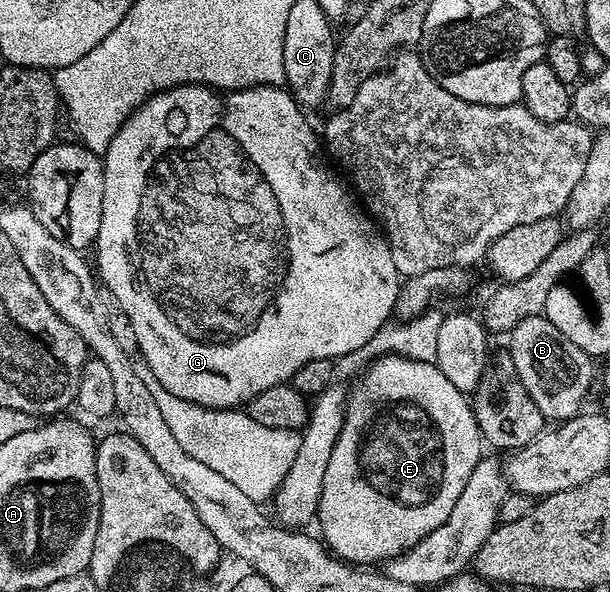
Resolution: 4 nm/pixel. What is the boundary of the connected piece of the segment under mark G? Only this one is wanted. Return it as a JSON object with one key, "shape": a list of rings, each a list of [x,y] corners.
{"shape":[[[177,86],[174,90],[165,90],[145,101],[119,128],[115,140],[111,140],[109,151],[103,156],[105,167],[103,220],[99,220],[99,236],[95,243],[95,251],[97,250],[95,270],[104,289],[109,290],[111,296],[115,296],[115,300],[119,300],[131,328],[135,328],[135,340],[140,357],[150,366],[151,371],[155,372],[156,379],[167,388],[168,392],[174,396],[179,396],[181,400],[193,401],[195,404],[207,407],[207,409],[215,410],[232,410],[244,407],[255,396],[259,396],[259,392],[267,392],[267,388],[275,388],[288,383],[295,376],[295,372],[299,372],[299,368],[303,368],[303,364],[307,364],[311,360],[323,360],[324,358],[340,360],[344,354],[354,353],[356,355],[363,348],[363,344],[367,344],[367,340],[374,338],[394,317],[403,279],[401,273],[395,268],[395,260],[391,260],[389,242],[379,229],[378,223],[363,209],[362,203],[355,197],[354,191],[346,183],[345,187],[337,179],[338,171],[332,165],[329,167],[321,159],[321,154],[323,155],[322,143],[319,141],[318,135],[317,138],[313,135],[313,130],[309,127],[305,114],[306,111],[297,105],[297,101],[288,89],[280,86],[252,86],[246,90],[231,90],[222,94],[207,86]]]}

